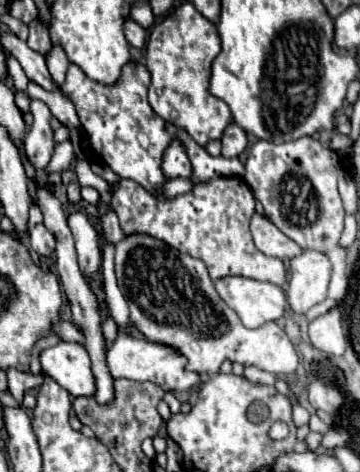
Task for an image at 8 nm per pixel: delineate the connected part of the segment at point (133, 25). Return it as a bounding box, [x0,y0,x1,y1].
[125,18,147,48]

